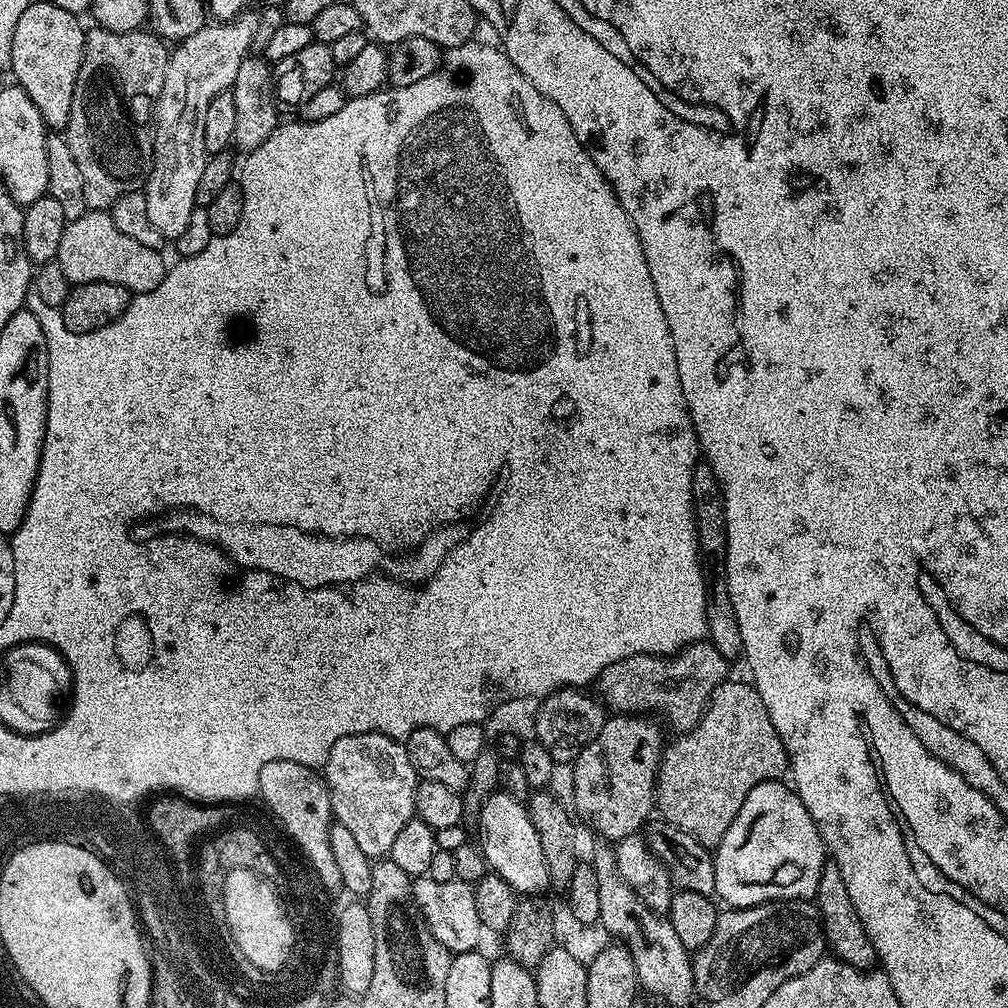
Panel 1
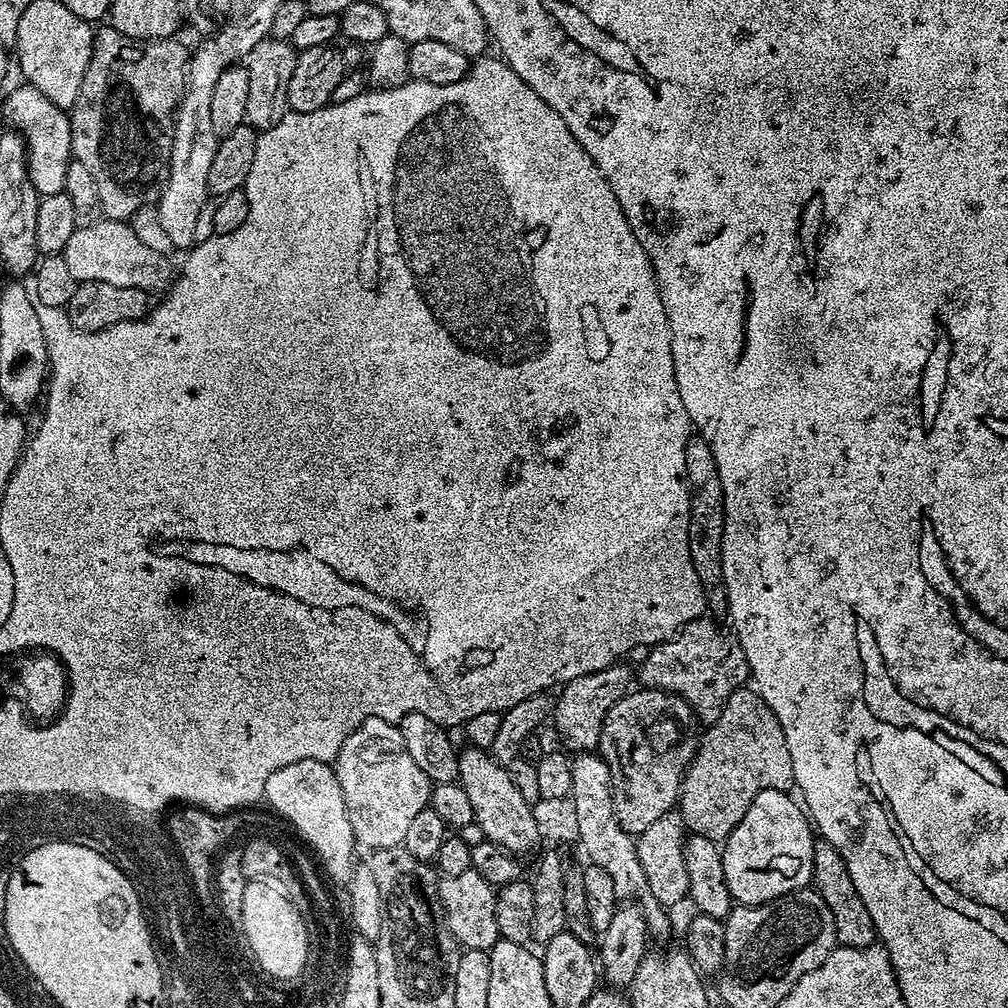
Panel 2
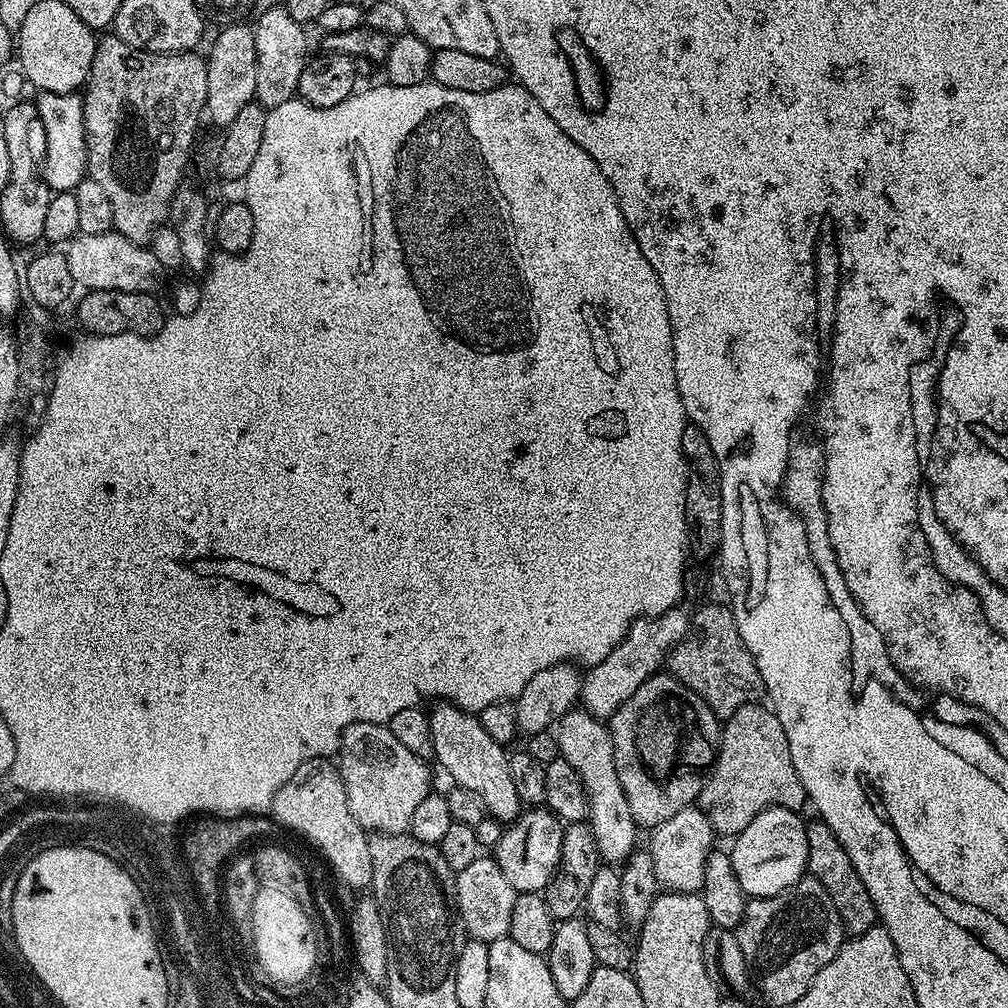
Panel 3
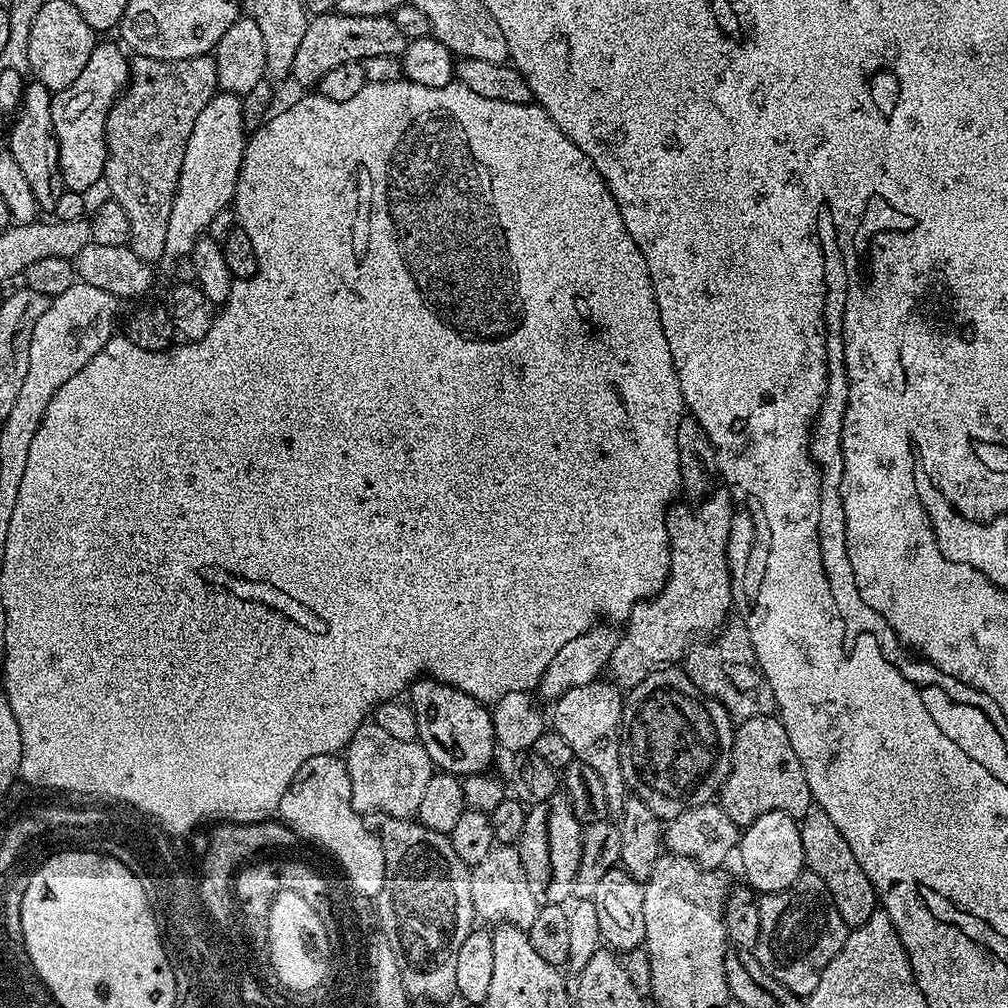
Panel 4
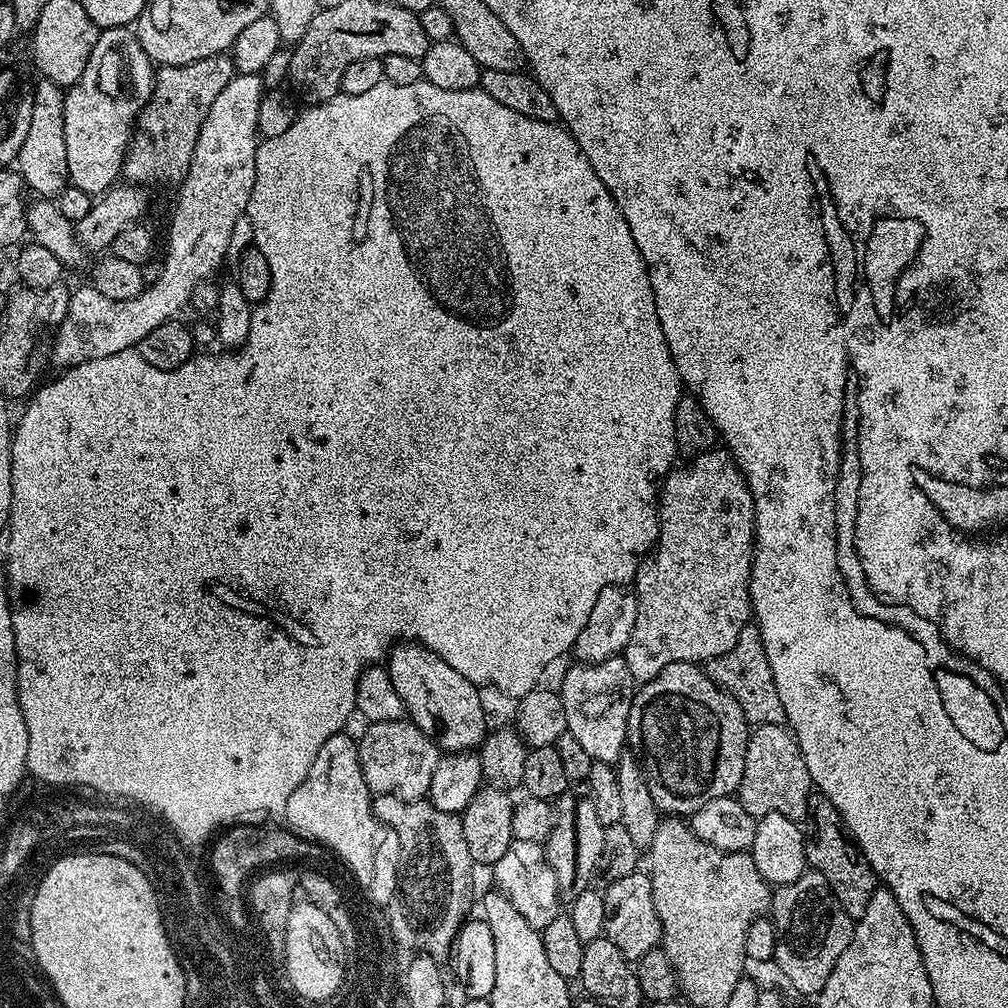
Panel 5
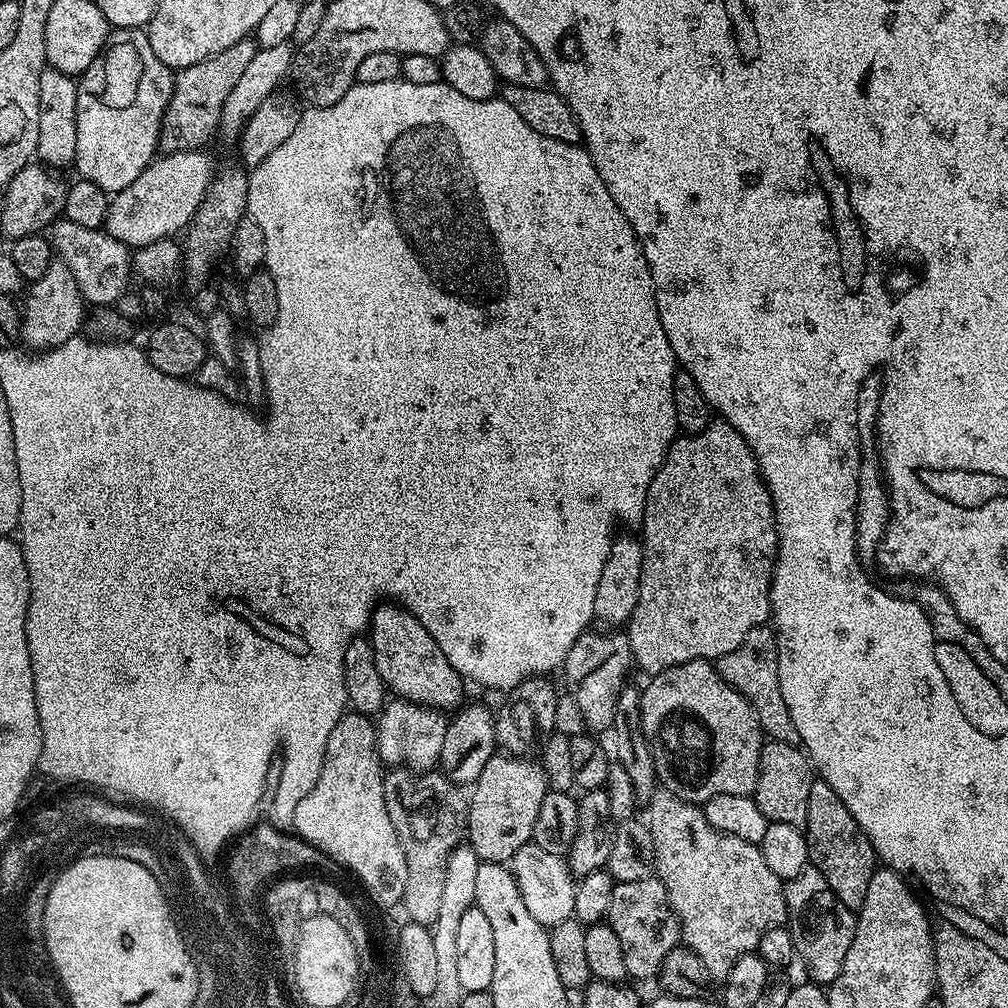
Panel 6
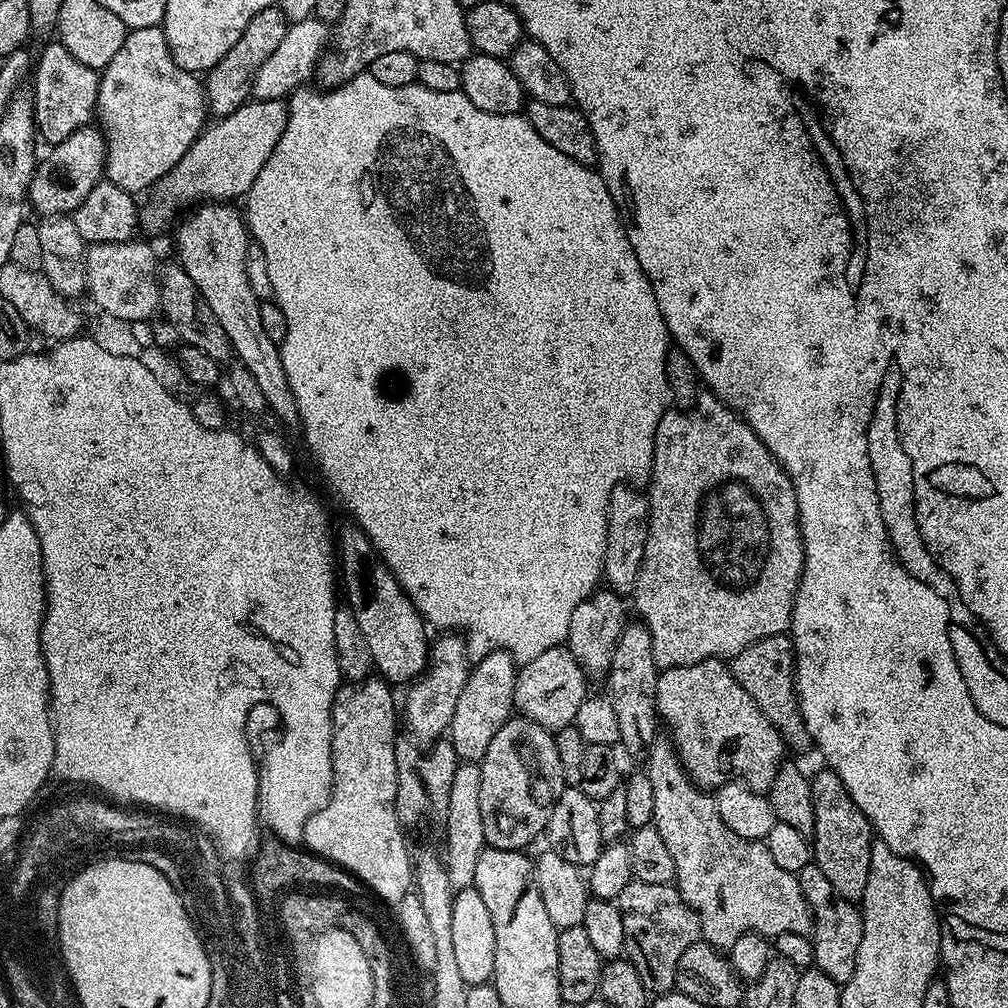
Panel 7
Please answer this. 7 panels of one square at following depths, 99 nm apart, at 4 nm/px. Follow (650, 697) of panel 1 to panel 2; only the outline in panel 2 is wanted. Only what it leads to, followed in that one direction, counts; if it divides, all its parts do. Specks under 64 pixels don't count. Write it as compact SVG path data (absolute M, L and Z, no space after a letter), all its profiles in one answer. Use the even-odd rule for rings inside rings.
M708 619L692 620L672 639L651 645L647 649L648 657L640 664L640 672L638 668L638 680L643 687L660 688L681 696L704 726L718 722L718 714L722 714L730 694L745 687L750 680L746 654L739 640L727 627L719 628Z

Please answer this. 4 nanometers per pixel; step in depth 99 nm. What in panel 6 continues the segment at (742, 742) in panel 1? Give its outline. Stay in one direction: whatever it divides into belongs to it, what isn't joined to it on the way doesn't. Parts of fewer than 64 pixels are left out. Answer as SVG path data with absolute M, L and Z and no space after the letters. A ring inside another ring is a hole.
M768 740L760 755L760 773L754 793L758 810L762 810L762 814L773 824L789 824L803 830L813 779L814 769L797 745Z

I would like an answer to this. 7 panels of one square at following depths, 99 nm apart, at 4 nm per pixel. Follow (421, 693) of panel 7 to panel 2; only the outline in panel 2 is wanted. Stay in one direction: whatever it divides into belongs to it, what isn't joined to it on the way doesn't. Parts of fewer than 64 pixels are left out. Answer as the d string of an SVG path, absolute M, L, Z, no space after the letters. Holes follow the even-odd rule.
M374 718L363 720L342 742L339 754L334 761L338 786L342 786L342 798L346 802L346 814L350 818L350 826L354 830L357 845L377 848L399 848L403 845L406 833L412 820L422 810L429 807L432 799L433 783L422 774L422 770L414 758L406 751L406 742L402 738L399 727L393 721Z

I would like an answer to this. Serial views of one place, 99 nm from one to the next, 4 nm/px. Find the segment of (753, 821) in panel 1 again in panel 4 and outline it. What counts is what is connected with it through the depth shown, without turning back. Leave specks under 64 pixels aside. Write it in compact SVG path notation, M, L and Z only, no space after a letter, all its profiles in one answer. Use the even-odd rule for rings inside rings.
M784 812L762 814L762 818L747 825L740 838L738 856L739 852L744 876L749 880L745 881L760 894L786 890L806 868L802 854L800 825Z

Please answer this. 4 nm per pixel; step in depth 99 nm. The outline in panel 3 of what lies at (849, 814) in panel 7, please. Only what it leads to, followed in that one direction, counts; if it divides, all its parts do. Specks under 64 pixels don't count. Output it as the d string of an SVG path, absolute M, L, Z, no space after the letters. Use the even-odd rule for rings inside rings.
M819 818L813 821L813 824L809 823L804 830L808 847L807 875L820 880L822 886L826 886L826 894L830 894L834 902L834 910L838 910L845 933L849 937L860 936L866 930L877 927L878 924L876 907L870 898L870 890L866 890L862 878L858 878L858 870L854 870L854 862L850 862L850 854L842 850L842 842L834 838L830 826L826 826Z

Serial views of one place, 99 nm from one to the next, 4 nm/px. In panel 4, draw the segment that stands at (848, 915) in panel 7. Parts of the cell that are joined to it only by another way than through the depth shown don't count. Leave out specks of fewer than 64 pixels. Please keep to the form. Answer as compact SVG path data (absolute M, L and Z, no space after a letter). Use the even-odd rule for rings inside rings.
M807 870L786 890L766 892L759 897L760 929L758 942L754 949L756 961L765 968L786 990L794 990L801 998L807 998L818 986L822 970L830 966L830 958L842 950L850 931L848 924L842 922L830 890L818 874Z

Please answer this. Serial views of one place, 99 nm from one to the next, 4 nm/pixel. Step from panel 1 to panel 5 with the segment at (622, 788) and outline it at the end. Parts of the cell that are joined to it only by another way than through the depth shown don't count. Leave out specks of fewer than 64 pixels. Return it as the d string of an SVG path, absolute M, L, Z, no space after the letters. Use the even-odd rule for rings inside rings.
M674 662L666 666L653 680L643 681L636 689L636 695L632 697L630 706L630 718L628 719L628 742L627 747L631 749L637 760L640 761L640 769L644 771L646 786L650 786L650 795L653 796L654 802L660 808L661 813L675 814L677 817L684 818L693 812L697 812L706 802L714 802L714 798L731 796L737 791L742 782L742 770L746 766L746 746L750 735L750 725L748 719L742 714L742 706L730 692L724 691L723 688L708 677L707 671L696 662Z

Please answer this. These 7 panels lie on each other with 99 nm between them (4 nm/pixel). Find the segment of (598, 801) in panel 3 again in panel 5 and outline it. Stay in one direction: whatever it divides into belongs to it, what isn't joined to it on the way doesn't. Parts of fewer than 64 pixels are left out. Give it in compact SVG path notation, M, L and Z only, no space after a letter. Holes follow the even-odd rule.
M623 655L611 656L597 664L576 662L573 665L558 685L568 732L582 745L582 750L590 754L593 762L601 760L614 766L626 750L630 706L638 682L630 674Z

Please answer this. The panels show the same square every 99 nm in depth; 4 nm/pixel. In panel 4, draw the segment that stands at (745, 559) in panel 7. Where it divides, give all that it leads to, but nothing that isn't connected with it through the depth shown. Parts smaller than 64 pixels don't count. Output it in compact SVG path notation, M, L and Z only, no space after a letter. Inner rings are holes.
M727 491L715 492L699 502L676 502L668 509L668 549L672 551L668 580L657 596L643 600L632 609L623 625L618 646L607 666L607 671L612 672L611 679L621 689L630 690L638 686L638 682L650 678L650 674L654 674L659 668L667 668L683 661L690 645L699 637L696 635L699 632L712 634L723 629L733 611L732 575L728 569L728 539L732 533L734 505Z

